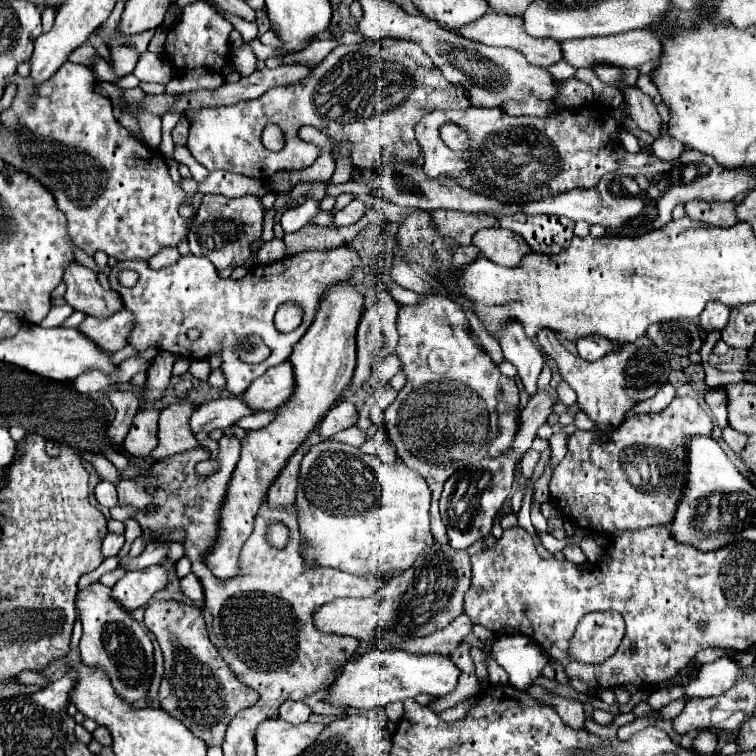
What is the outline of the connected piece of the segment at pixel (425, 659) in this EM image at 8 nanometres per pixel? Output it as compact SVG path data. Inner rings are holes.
M374 648L360 656L356 662L346 662L332 686L328 700L344 708L384 708L396 700L416 698L418 694L446 696L458 684L460 670L450 656L444 654L412 654L406 650L380 650Z

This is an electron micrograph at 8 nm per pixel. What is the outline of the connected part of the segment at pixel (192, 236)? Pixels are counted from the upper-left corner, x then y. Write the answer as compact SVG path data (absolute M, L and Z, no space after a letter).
M206 194L202 206L192 220L188 232L188 244L192 254L206 256L216 270L242 266L252 258L252 246L262 244L262 224L264 224L264 206L256 196L226 198L220 194Z

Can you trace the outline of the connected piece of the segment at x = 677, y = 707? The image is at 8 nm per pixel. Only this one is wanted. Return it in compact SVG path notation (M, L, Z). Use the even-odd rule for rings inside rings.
M676 698L674 702L670 702L668 706L664 706L664 708L660 710L660 716L662 716L664 720L672 720L672 718L676 718L676 716L684 710L684 704L686 704L684 698Z

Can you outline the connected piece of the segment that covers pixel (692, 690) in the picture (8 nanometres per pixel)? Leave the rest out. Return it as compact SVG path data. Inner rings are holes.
M724 656L716 662L702 664L688 680L688 684L682 684L686 698L708 698L708 696L720 696L726 690L730 690L738 678L740 670L734 664L732 658Z

